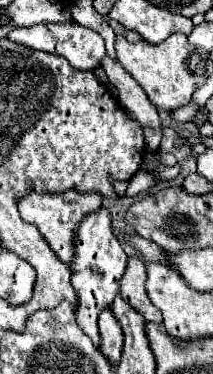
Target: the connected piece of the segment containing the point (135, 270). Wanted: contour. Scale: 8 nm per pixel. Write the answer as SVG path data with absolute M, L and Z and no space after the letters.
M130 257L126 273L124 273L122 281L120 281L122 297L134 309L138 309L138 313L142 313L146 321L162 323L162 313L148 301L144 283L146 283L146 265L144 265L144 261L140 257Z

